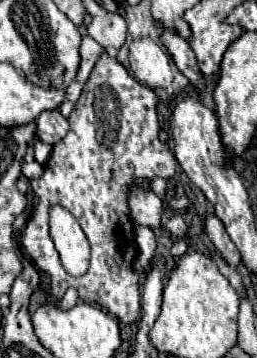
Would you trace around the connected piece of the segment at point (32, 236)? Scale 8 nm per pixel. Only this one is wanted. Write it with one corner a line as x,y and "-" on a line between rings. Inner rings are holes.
107,53
97,61
83,93
71,111
69,133
53,145
49,161
43,165
43,175
31,181
39,203
29,219
21,245
27,257
51,277
51,297
59,301
71,285
77,285
79,299
99,303
123,323
141,319
139,271
133,263
137,245
133,243
133,221
129,215
127,195
131,187
149,191
151,179
169,179
175,173
177,159
167,143
159,141
157,95
151,87
135,81
127,69
-
61,205
77,217
91,245
89,271
79,279
69,279
59,261
53,239
49,235
49,209

